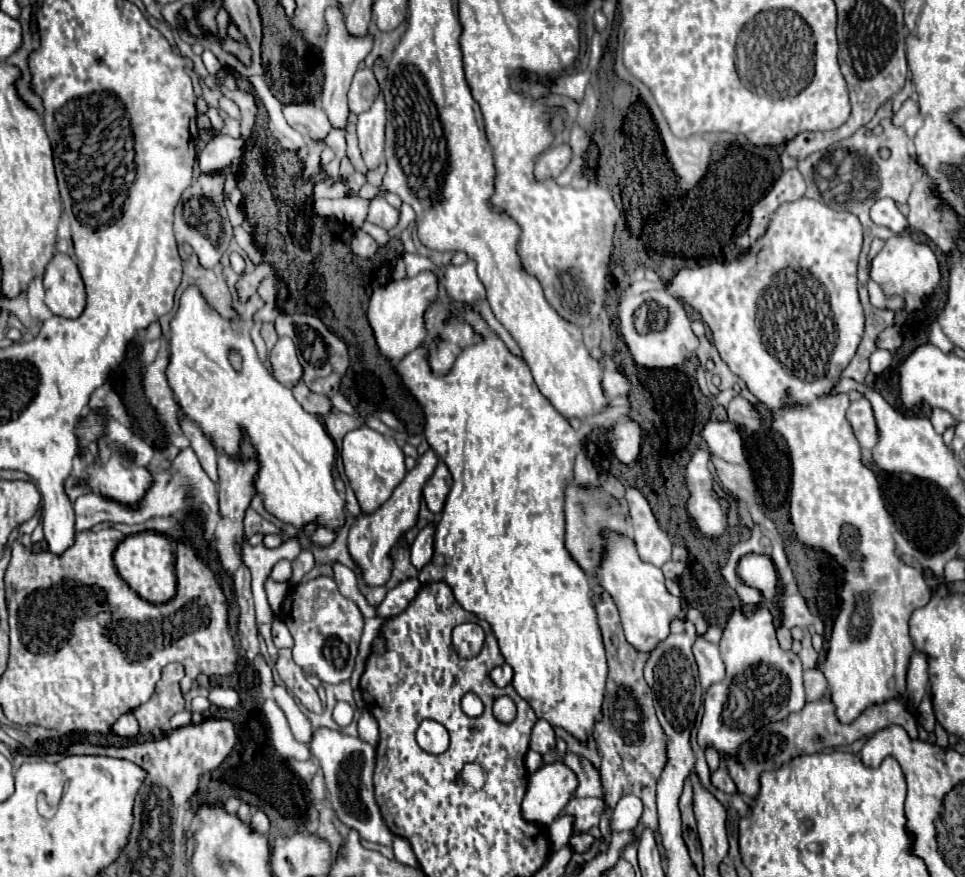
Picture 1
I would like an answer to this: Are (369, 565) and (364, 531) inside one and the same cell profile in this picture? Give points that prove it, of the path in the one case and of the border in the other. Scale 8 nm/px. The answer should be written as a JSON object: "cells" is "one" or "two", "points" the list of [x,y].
{"cells":"one","points":[[353,538]]}

